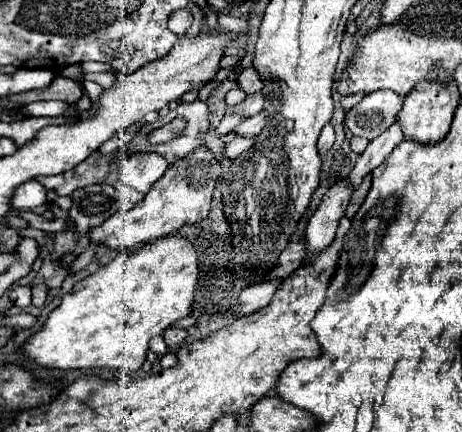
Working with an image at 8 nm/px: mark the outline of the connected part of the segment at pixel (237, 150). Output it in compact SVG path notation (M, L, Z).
M235 138L225 146L225 156L227 158L237 158L239 154L253 148L253 144L255 144L255 138Z

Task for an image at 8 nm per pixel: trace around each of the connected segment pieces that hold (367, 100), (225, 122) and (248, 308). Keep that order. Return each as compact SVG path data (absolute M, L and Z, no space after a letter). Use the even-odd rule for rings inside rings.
M377 90L367 94L357 106L351 108L345 126L367 140L377 138L389 126L395 124L403 108L403 98L393 90Z
M227 112L227 114L223 116L223 120L221 120L221 124L217 126L217 134L219 134L219 136L225 136L225 134L233 132L243 120L245 120L245 116L239 116L239 114Z
M281 278L277 280L269 280L269 282L261 282L261 284L251 284L247 286L239 298L237 298L237 304L233 306L233 316L249 316L261 308L265 308L273 294L277 292L277 288L283 284Z

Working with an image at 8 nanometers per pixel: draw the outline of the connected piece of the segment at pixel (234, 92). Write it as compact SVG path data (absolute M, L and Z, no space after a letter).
M235 82L235 86L233 86L233 88L227 92L227 96L225 96L225 102L227 102L229 108L233 108L233 106L241 104L245 98L247 98L247 94L245 94L245 92L239 88L239 84Z

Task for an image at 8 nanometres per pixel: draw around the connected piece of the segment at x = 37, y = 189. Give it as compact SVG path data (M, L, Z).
M27 180L21 186L17 186L11 200L13 200L11 204L15 208L31 208L31 210L37 206L43 206L47 202L45 188L37 180Z

